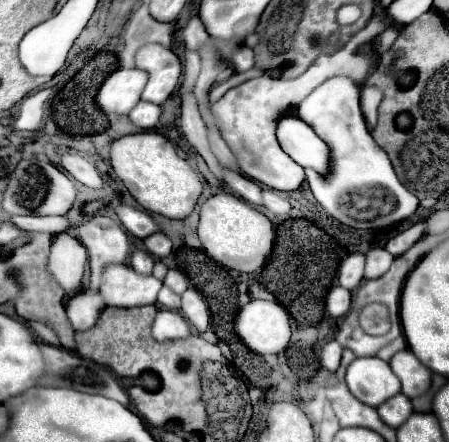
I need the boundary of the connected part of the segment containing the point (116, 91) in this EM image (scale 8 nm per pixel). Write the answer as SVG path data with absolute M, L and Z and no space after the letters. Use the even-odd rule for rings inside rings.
M117 69L101 85L97 103L105 113L127 115L141 99L147 75L141 69Z

